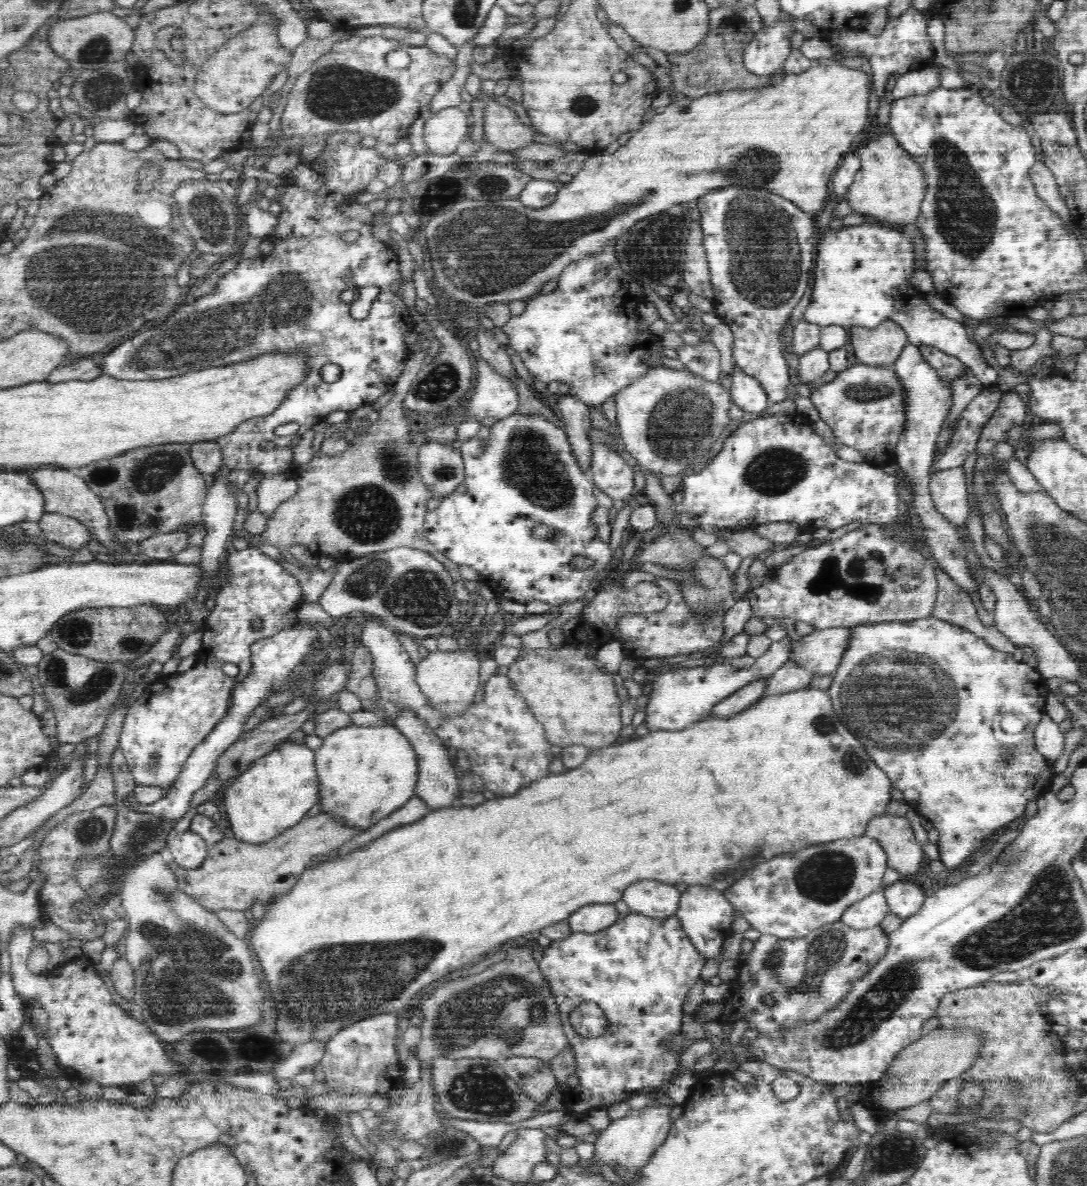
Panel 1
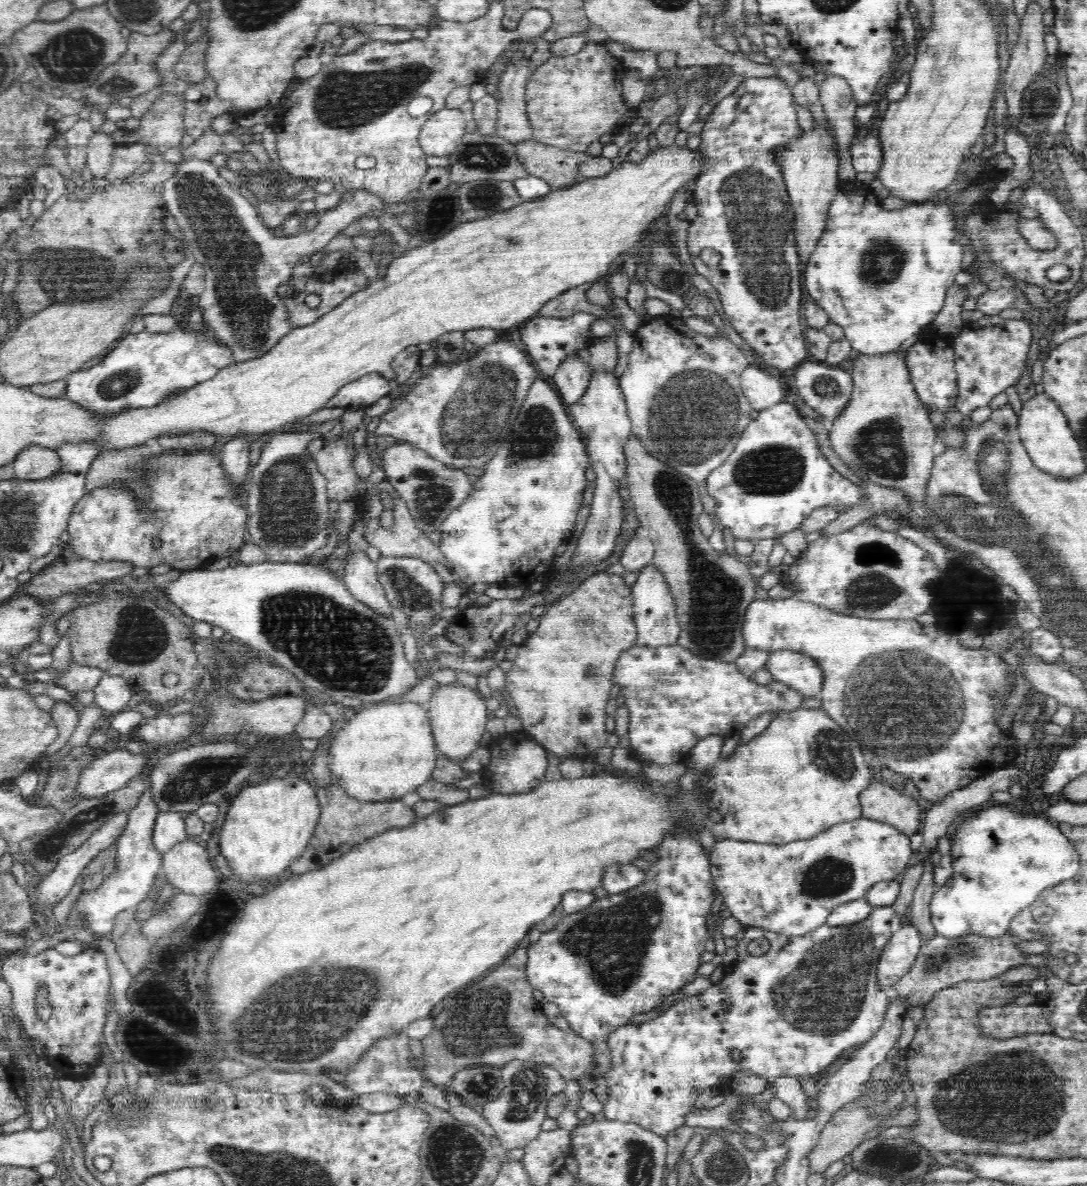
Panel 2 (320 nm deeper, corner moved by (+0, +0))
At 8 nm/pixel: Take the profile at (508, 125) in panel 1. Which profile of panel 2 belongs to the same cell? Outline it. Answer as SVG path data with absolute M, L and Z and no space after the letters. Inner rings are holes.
M522 140L514 144L516 155L529 175L544 179L552 191L576 183L578 166L586 162L590 155L584 152L562 150L532 140Z

